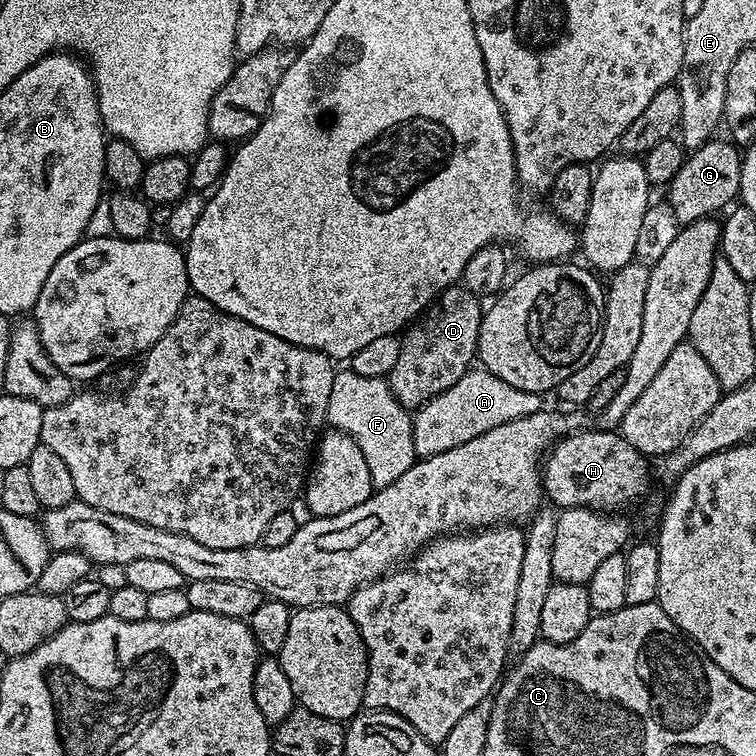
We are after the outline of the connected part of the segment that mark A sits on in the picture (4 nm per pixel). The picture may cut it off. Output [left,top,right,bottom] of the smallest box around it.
[412,368,544,458]

